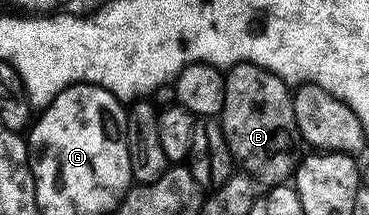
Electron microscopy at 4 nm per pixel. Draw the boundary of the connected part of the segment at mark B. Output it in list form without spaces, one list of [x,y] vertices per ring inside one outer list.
[[[238,62],[225,74],[223,108],[219,115],[223,136],[234,163],[258,183],[272,188],[294,177],[299,165],[299,135],[290,87],[278,74],[253,62]]]

